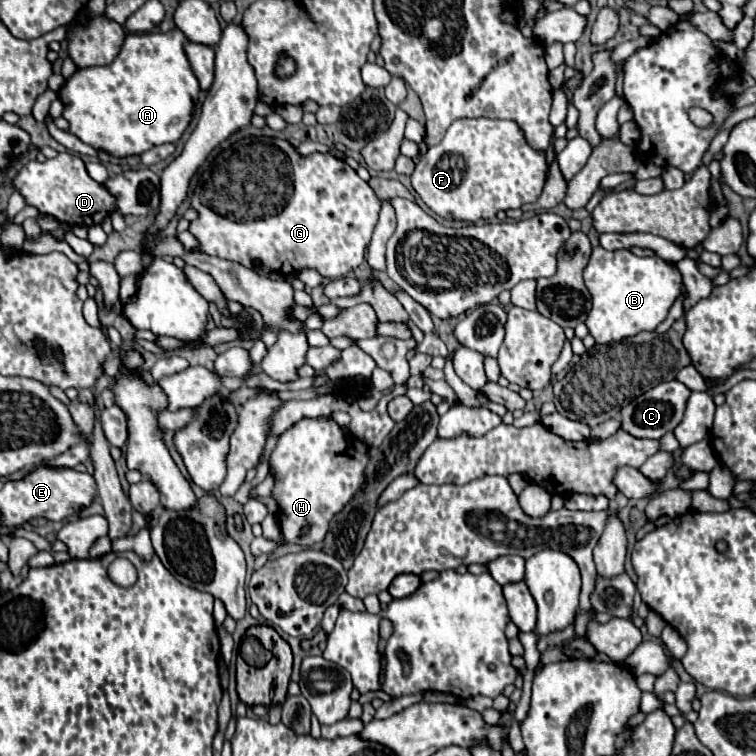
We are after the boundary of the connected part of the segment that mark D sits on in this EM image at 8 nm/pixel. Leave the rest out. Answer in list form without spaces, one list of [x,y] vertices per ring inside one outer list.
[[[59,153],[55,159],[47,159],[45,163],[29,161],[17,173],[15,187],[23,193],[27,205],[33,205],[41,213],[51,215],[69,225],[91,227],[95,223],[101,223],[103,217],[111,215],[111,211],[115,209],[115,199],[111,197],[111,193],[103,185],[95,183],[87,173],[85,163],[71,153]]]

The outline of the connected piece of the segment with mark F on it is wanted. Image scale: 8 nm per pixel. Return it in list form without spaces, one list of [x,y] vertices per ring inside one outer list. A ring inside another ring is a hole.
[[[457,119],[447,129],[443,141],[435,147],[429,147],[423,159],[415,165],[411,183],[427,207],[437,215],[445,219],[479,221],[493,219],[501,209],[519,209],[525,203],[535,203],[545,185],[547,171],[549,165],[545,151],[535,151],[527,139],[523,139],[523,131],[519,131],[517,123],[501,119]]]

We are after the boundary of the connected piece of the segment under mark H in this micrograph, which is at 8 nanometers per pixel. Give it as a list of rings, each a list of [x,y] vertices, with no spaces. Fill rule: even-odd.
[[[327,415],[319,419],[301,419],[285,433],[281,433],[275,449],[269,455],[269,473],[275,479],[271,497],[277,501],[279,507],[277,519],[285,543],[299,543],[305,547],[321,543],[333,515],[337,515],[355,497],[355,491],[363,487],[363,475],[369,459],[369,447],[361,439],[345,433],[333,419],[327,419]]]

